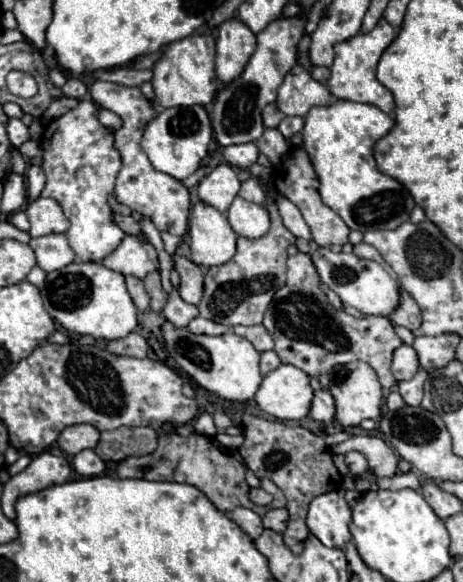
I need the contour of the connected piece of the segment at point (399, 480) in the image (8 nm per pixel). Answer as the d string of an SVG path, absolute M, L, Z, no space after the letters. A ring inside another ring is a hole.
M367 473L365 477L369 481L377 481L381 489L393 489L393 491L405 489L405 487L409 487L413 491L419 491L421 489L421 481L415 475L407 475L407 473L397 473L395 477L389 477L389 479L379 479L379 477L373 477L371 473Z

